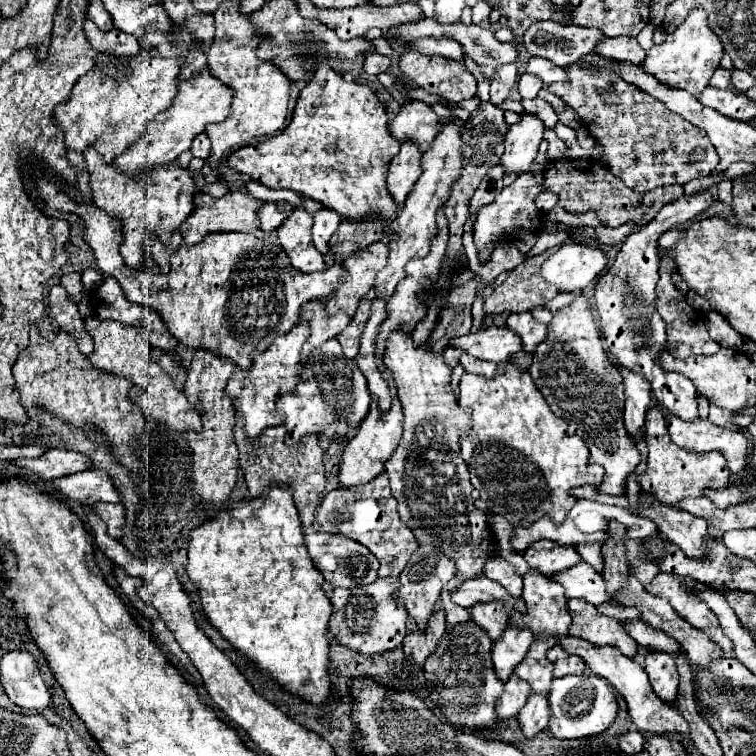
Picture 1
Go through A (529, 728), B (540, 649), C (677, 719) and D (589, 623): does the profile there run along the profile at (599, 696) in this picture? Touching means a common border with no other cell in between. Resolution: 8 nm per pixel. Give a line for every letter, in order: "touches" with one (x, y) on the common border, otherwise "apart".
A: touches (549, 711)
B: touches (550, 686)
C: touches (606, 680)
D: apart

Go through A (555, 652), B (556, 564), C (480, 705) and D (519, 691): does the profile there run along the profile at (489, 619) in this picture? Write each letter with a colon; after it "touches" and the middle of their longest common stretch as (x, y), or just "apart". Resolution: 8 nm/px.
A: apart
B: apart
C: touches (482, 629)
D: apart

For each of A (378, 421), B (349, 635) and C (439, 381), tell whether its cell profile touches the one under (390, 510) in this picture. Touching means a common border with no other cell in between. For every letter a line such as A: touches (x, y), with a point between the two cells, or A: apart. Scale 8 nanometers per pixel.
A: touches (364, 483)
B: touches (388, 576)
C: touches (397, 508)

